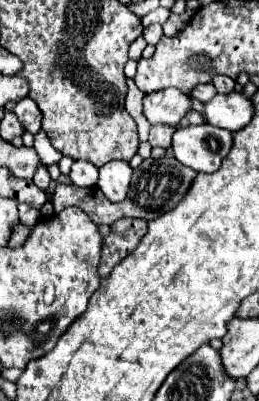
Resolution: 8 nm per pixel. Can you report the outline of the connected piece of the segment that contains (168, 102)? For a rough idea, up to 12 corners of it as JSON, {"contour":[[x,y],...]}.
{"contour":[[175,89],[147,93],[143,113],[151,125],[177,127],[189,95]]}

